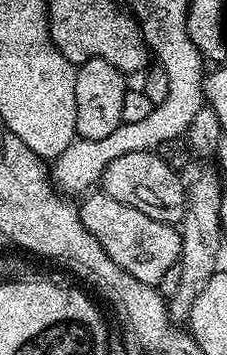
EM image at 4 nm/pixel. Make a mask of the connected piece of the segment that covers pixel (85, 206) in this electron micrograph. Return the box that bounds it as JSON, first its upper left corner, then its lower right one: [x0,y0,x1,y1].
[79,193,180,285]

